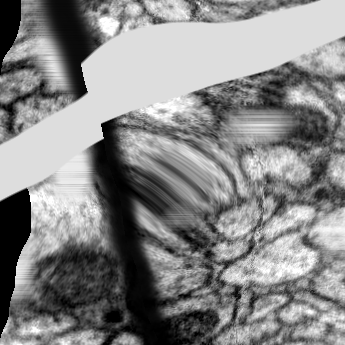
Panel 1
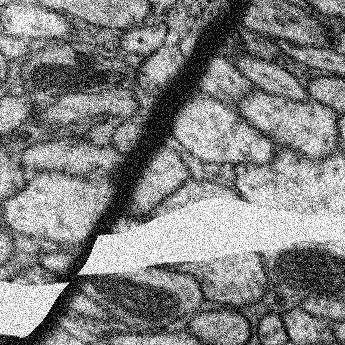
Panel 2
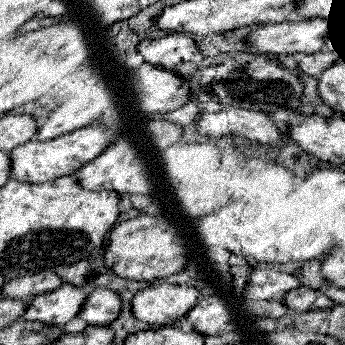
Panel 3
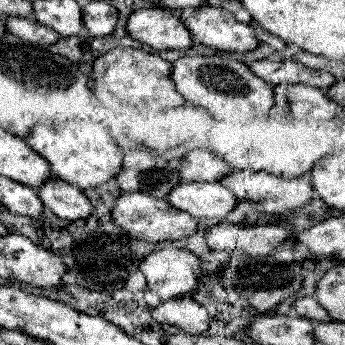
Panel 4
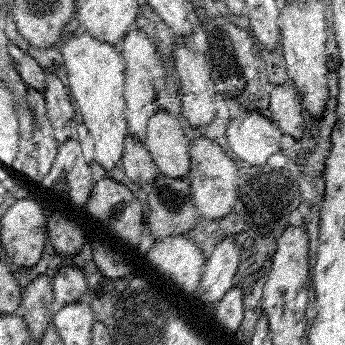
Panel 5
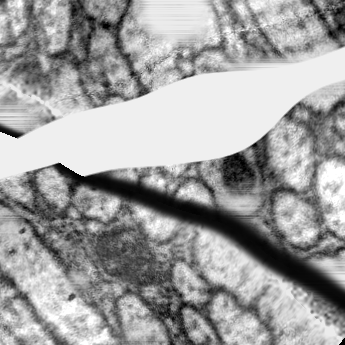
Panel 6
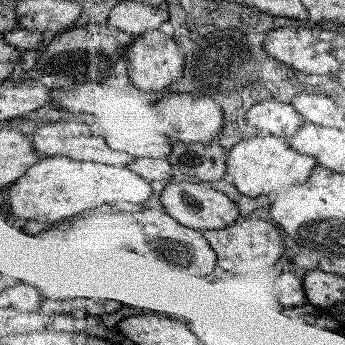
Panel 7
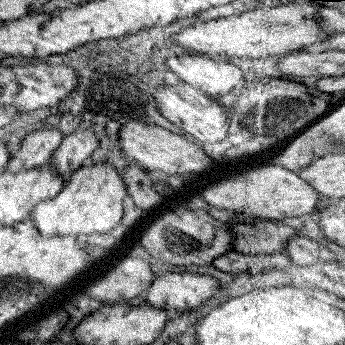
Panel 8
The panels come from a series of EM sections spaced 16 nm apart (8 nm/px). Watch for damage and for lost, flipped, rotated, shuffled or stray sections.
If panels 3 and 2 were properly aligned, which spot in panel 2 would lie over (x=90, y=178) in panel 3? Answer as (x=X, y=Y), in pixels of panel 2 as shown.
(x=264, y=151)

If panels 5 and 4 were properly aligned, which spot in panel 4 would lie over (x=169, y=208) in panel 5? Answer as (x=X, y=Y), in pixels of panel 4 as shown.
(x=144, y=171)

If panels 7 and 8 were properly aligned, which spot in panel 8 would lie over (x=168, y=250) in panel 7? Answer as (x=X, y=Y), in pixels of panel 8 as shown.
(x=191, y=244)

